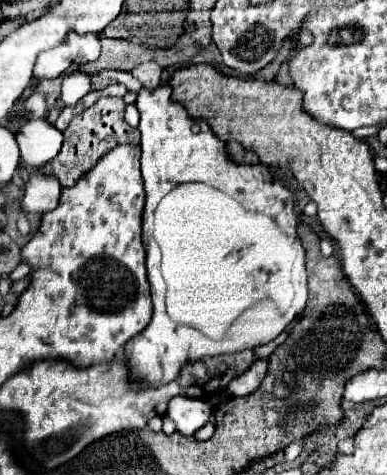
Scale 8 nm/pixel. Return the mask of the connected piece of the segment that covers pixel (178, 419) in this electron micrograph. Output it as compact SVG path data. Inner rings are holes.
M174 398L166 410L166 418L176 424L176 430L184 436L192 436L202 428L212 414L212 404L204 398Z

